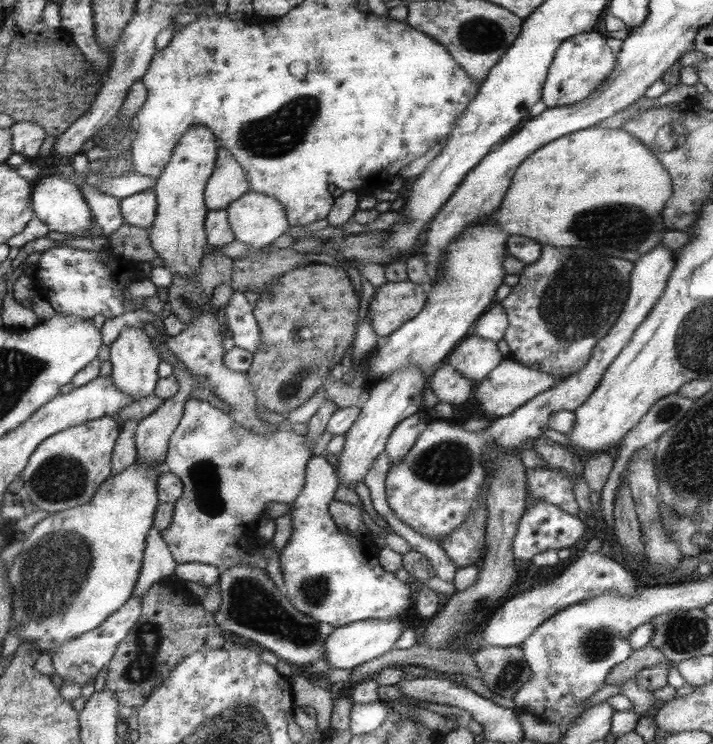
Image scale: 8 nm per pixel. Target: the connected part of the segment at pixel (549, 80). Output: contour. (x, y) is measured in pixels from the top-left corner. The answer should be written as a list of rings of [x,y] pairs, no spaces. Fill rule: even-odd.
[[[597,31],[582,32],[571,36],[558,47],[545,82],[542,84],[541,102],[546,108],[566,107],[568,104],[582,102],[609,78],[615,68],[617,58],[605,44],[605,38]]]

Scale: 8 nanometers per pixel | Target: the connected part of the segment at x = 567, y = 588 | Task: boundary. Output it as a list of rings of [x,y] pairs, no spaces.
[[[588,553],[579,556],[575,562],[571,562],[559,578],[551,580],[537,586],[533,590],[521,592],[515,598],[511,598],[495,610],[490,619],[483,626],[482,646],[495,646],[499,648],[509,648],[520,646],[523,641],[535,633],[545,620],[548,620],[555,612],[561,611],[567,607],[579,604],[591,597],[597,597],[605,592],[623,594],[631,596],[637,593],[639,587],[635,586],[635,580],[631,574],[621,567],[613,557],[604,557],[600,553]]]

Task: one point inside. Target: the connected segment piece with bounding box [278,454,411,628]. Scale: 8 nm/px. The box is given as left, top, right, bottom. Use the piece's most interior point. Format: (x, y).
(326, 576)

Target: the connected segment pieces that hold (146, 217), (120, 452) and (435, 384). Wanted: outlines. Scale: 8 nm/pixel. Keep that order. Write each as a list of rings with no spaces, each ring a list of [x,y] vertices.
[[[143,190],[119,201],[120,215],[129,226],[149,229],[154,219],[155,205],[152,190]]]
[[[127,419],[119,426],[120,431],[110,458],[110,476],[119,474],[123,469],[135,463],[134,432],[137,425],[138,422],[134,419]]]
[[[445,362],[431,373],[428,386],[438,401],[455,406],[455,404],[461,404],[469,398],[469,394],[473,390],[473,381],[465,378]]]

